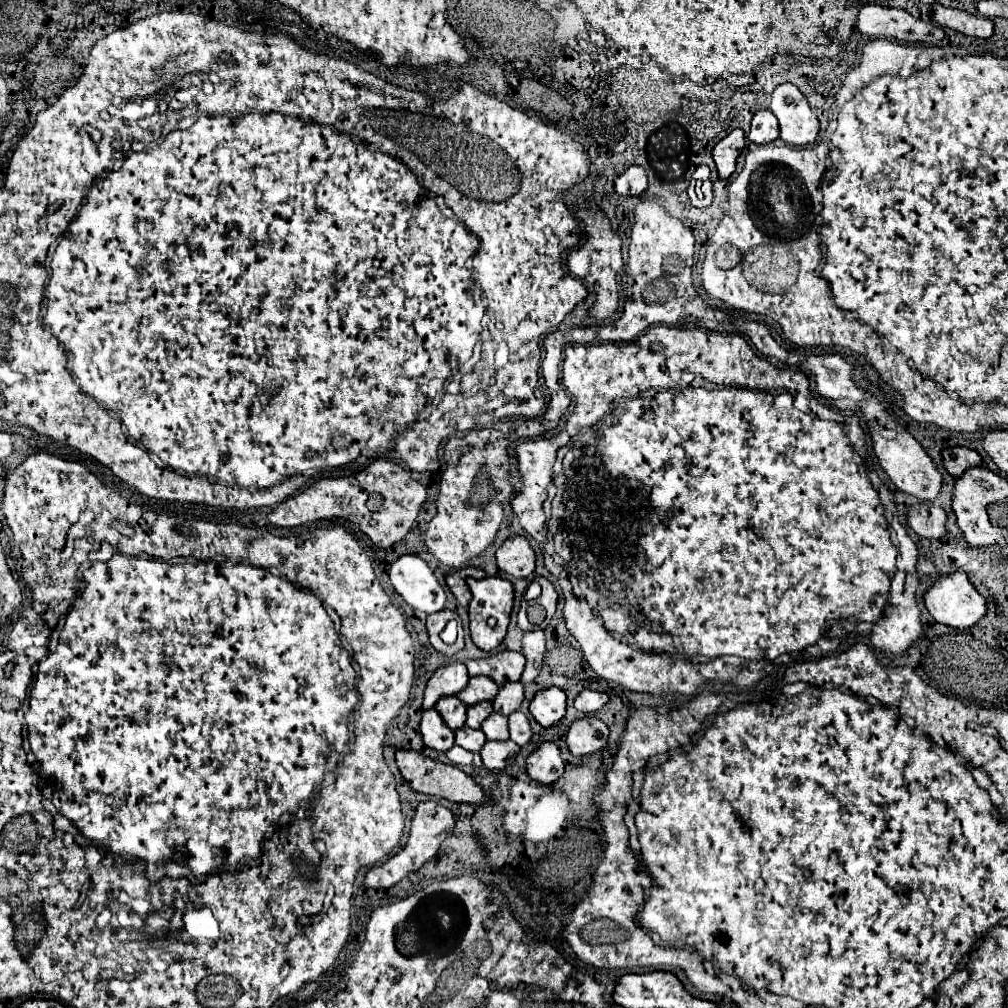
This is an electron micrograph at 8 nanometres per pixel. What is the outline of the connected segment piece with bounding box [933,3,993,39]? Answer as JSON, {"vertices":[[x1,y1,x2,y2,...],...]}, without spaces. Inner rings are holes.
{"vertices":[[939,3,933,5,933,21,939,25,945,25,953,31,959,31,969,37,981,37,987,39,993,33,993,23,985,17,975,17,965,11,953,9,953,7,943,7]]}

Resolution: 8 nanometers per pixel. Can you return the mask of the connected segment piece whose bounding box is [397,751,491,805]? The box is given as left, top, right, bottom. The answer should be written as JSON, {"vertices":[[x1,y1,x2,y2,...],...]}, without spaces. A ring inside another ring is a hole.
{"vertices":[[397,751,397,767,399,767,403,779,417,793,449,799,453,803,469,803,469,805,489,805,491,803,489,793,485,789,481,789,481,785,475,783,473,777,469,777,455,765,445,765,441,761,433,761,417,751]]}

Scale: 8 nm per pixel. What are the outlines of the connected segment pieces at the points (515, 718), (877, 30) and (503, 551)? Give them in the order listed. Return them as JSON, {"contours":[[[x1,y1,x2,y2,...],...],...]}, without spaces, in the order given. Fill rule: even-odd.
{"contours":[[[515,711,509,715,509,733,511,733,511,741,515,741,519,747,531,741,533,733,531,733,527,717,521,711]],[[865,5,857,15,857,29,865,37,887,37,907,43,937,43,945,37,943,29,925,23,903,9]],[[509,537,497,549,495,557,499,569,517,579,527,579,535,571,535,553,525,537]]]}

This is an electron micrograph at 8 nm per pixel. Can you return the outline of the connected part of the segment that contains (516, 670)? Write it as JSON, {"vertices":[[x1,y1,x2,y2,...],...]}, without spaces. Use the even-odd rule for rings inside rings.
{"vertices":[[501,651,485,659,467,661,465,665,471,677,485,675,491,677,499,687,503,687,505,683,521,679,521,673,525,669,525,657,517,651]]}

